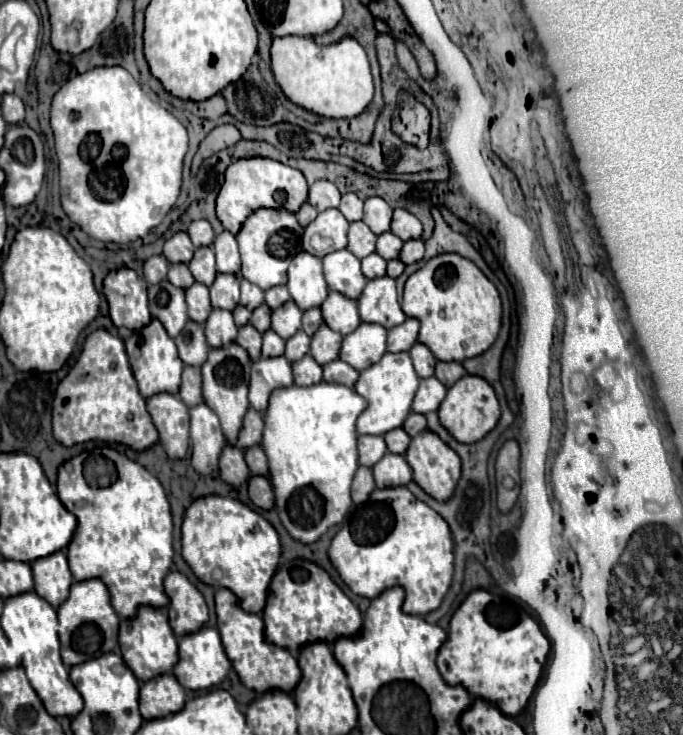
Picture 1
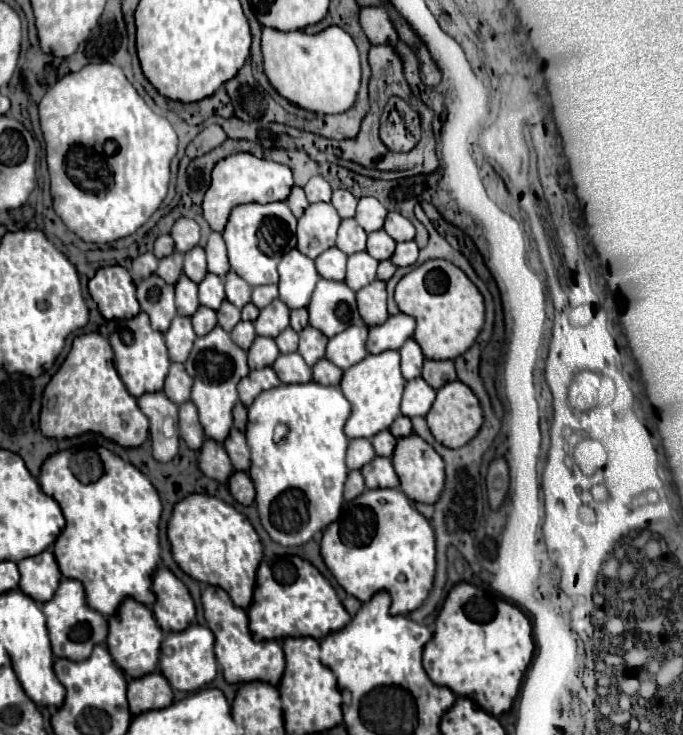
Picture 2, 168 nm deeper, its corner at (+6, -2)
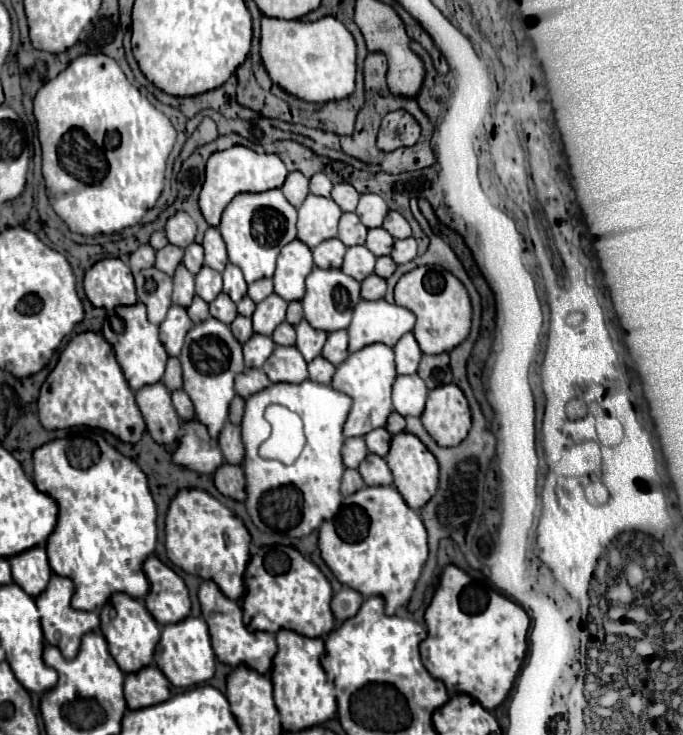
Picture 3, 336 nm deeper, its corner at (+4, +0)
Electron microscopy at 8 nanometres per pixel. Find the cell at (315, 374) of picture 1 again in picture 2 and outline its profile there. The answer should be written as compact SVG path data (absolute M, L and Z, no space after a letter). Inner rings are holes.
M299 353L279 355L271 365L281 383L309 383L311 381L311 367L301 359Z

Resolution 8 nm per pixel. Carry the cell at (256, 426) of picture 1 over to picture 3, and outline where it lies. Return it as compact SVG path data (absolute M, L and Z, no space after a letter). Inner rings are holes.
M235 397L229 405L229 421L233 425L239 425L243 419L243 409L245 409L245 401L241 397Z

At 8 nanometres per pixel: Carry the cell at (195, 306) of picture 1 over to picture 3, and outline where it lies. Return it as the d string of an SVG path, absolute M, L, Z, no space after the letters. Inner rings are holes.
M179 265L173 275L173 303L181 307L189 307L195 297L195 277Z

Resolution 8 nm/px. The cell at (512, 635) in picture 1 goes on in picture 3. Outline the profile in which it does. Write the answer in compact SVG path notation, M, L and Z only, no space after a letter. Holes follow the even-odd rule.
M447 565L441 575L439 589L425 611L425 625L429 635L420 644L420 656L425 669L435 679L443 681L449 693L467 693L485 709L499 707L509 695L527 653L527 631L531 627L529 615L511 599L499 595L499 591L479 585L459 567Z

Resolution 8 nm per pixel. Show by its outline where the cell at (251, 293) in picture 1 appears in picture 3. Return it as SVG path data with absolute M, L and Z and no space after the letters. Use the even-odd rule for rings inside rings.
M229 263L223 271L223 293L227 293L235 303L239 303L247 295L247 283L239 267Z

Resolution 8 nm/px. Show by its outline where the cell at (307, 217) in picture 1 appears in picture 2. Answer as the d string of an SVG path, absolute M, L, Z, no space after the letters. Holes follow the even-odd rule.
M293 187L291 193L289 193L289 197L287 197L287 205L289 205L289 209L293 211L295 217L301 217L303 211L305 211L305 207L309 205L309 201L305 197L305 191L301 187Z

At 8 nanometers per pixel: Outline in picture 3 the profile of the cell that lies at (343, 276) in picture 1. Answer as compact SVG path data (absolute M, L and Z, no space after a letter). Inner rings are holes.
M327 239L313 249L315 265L321 269L341 269L347 247L339 239Z

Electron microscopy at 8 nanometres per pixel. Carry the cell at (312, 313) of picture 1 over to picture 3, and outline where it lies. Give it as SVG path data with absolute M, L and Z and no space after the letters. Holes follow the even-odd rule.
M299 301L289 303L289 309L287 309L287 323L297 325L301 319L303 319L303 307L301 307L301 303L299 303Z

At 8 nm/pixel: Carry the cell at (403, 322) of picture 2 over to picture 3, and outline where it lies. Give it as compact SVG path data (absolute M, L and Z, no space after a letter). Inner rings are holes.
M385 299L359 301L353 313L353 321L347 329L349 351L355 353L373 343L385 343L395 347L395 343L415 327L415 315L399 305L391 305Z

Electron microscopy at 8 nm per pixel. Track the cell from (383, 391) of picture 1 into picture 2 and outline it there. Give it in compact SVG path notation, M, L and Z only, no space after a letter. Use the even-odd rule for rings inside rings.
M381 351L379 355L367 355L361 363L355 363L353 367L343 371L341 383L339 383L343 395L351 403L351 417L347 419L343 433L349 439L357 437L373 437L379 431L385 431L391 427L393 419L397 419L405 379L399 369L399 353L397 351Z

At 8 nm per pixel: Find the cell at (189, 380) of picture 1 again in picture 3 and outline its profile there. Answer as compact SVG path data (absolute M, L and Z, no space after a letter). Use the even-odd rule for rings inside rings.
M169 357L167 369L165 369L165 375L163 375L161 381L163 381L163 385L167 387L169 393L183 389L183 369L181 369L177 357Z

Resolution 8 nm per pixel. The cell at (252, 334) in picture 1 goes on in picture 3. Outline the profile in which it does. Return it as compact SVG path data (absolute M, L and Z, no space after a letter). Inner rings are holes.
M237 315L237 319L231 323L231 331L233 331L233 335L235 335L235 339L237 339L239 343L249 341L249 337L253 335L253 323L251 323L251 317Z

